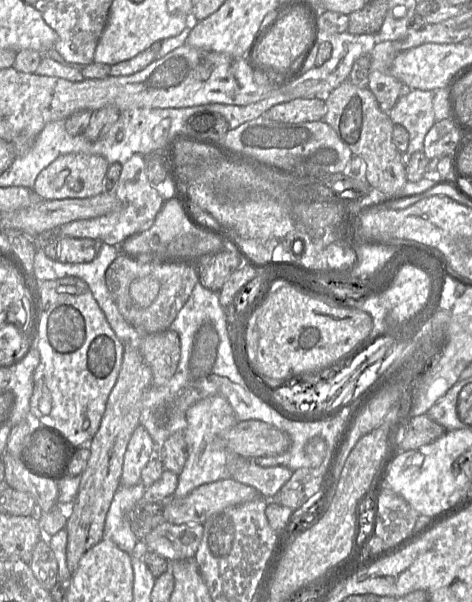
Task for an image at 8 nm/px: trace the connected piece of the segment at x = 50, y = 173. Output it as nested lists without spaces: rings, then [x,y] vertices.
[[[64,154],[39,173],[32,190],[37,196],[45,200],[91,198],[105,192],[104,179],[109,165],[105,158],[98,155]]]

